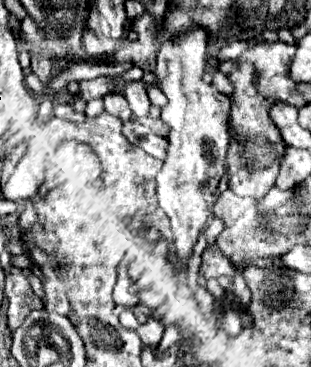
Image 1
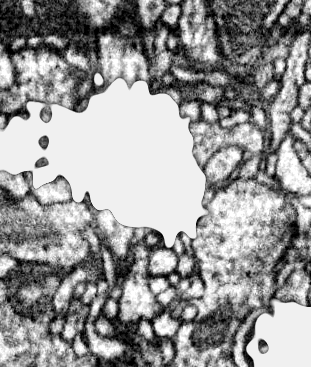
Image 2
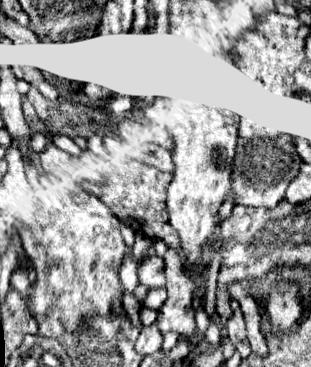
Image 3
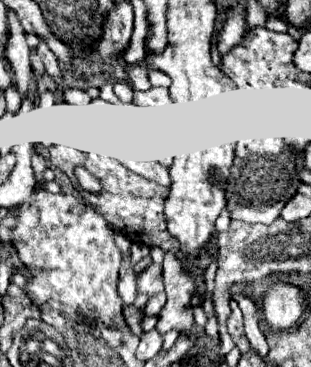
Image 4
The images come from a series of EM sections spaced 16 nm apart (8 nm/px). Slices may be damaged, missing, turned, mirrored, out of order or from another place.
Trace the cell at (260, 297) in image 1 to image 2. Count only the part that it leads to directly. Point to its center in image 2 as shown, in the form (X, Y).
(17, 342)

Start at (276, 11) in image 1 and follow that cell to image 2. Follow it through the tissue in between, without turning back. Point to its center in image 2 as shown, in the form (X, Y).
(27, 6)

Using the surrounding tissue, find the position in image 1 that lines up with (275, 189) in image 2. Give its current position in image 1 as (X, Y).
(42, 194)

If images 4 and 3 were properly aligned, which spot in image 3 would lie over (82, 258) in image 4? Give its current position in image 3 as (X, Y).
(87, 245)

